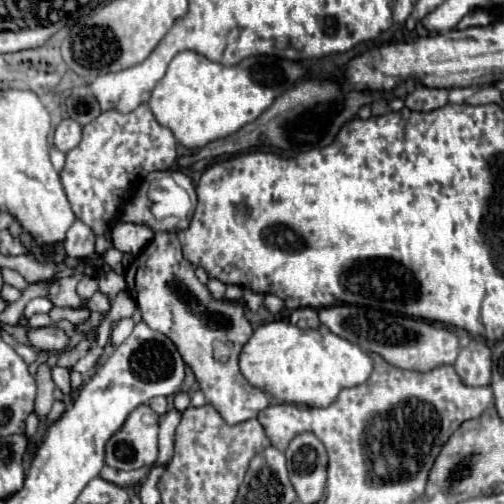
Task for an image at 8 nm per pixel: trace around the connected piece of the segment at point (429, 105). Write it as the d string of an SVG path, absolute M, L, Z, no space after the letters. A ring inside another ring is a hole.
M417 84L417 88L405 98L405 106L409 110L419 110L419 112L429 112L435 108L443 108L447 104L449 90L437 90L437 88L427 88L423 84Z

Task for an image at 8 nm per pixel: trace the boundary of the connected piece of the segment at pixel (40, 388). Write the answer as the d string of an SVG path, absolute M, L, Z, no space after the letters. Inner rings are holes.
M41 364L37 370L37 400L35 400L35 414L39 416L39 422L43 426L49 426L47 414L53 406L53 380L51 380L51 368L47 364Z

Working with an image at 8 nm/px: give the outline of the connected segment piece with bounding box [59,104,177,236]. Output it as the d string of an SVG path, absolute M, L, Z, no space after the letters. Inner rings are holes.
M141 104L135 112L103 112L91 124L83 126L81 142L65 154L65 166L61 170L61 182L71 202L75 216L85 222L95 236L105 236L119 220L119 210L131 200L133 192L141 186L141 180L153 170L169 170L177 160L177 142L169 128L163 128L151 114L147 104Z

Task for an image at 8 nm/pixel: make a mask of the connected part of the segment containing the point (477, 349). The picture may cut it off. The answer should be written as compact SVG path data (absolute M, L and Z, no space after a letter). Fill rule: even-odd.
M471 340L459 352L453 368L465 386L487 386L491 382L491 350L485 342Z

